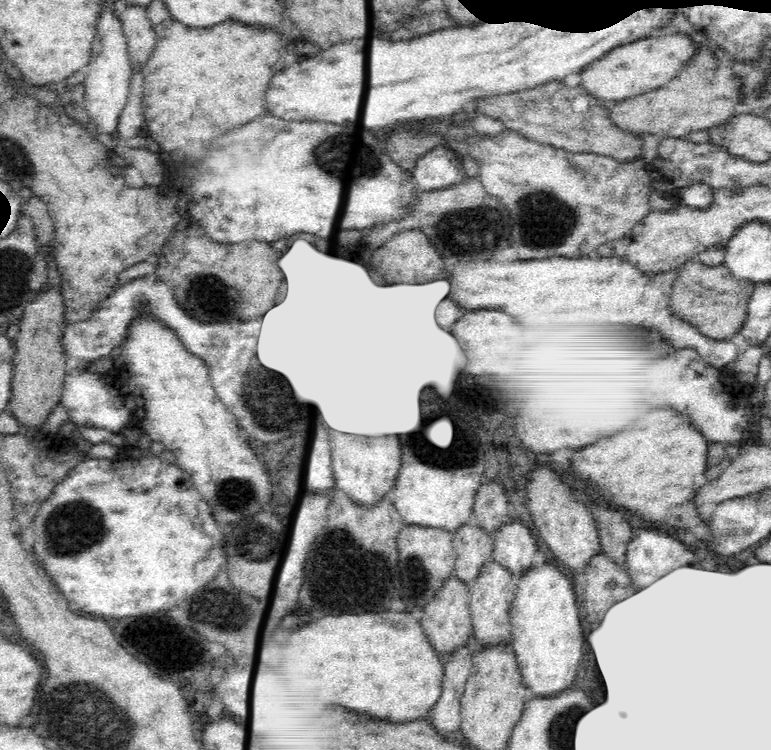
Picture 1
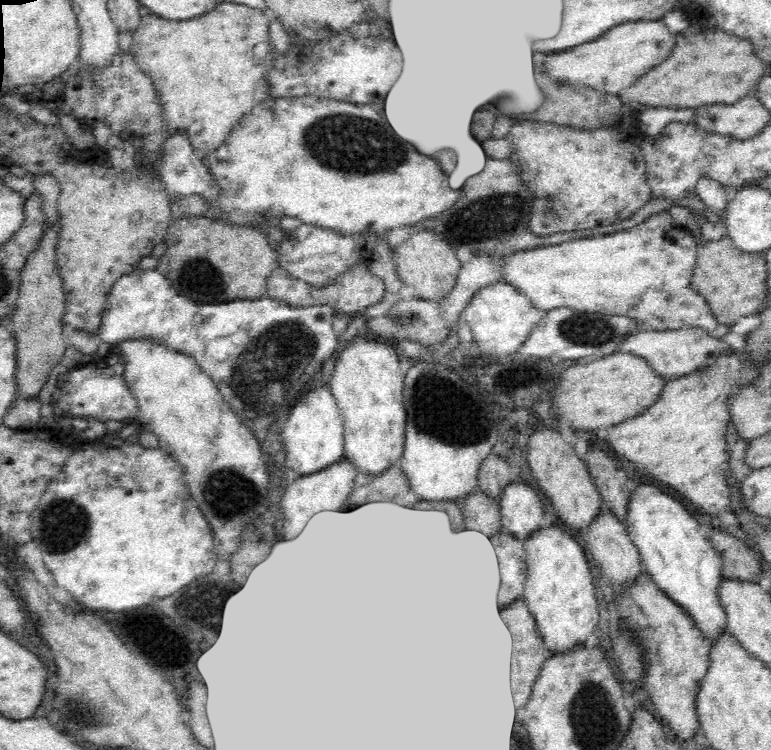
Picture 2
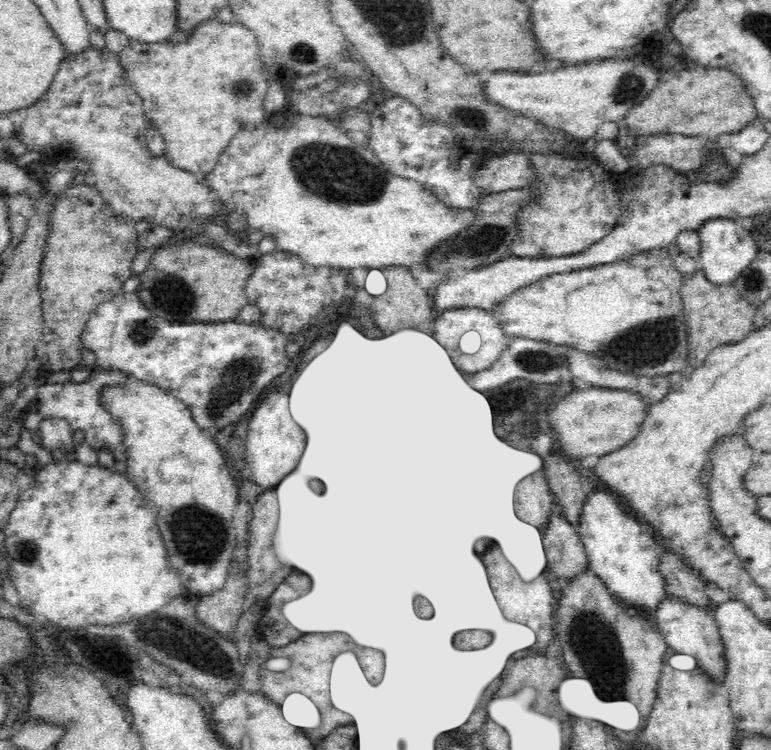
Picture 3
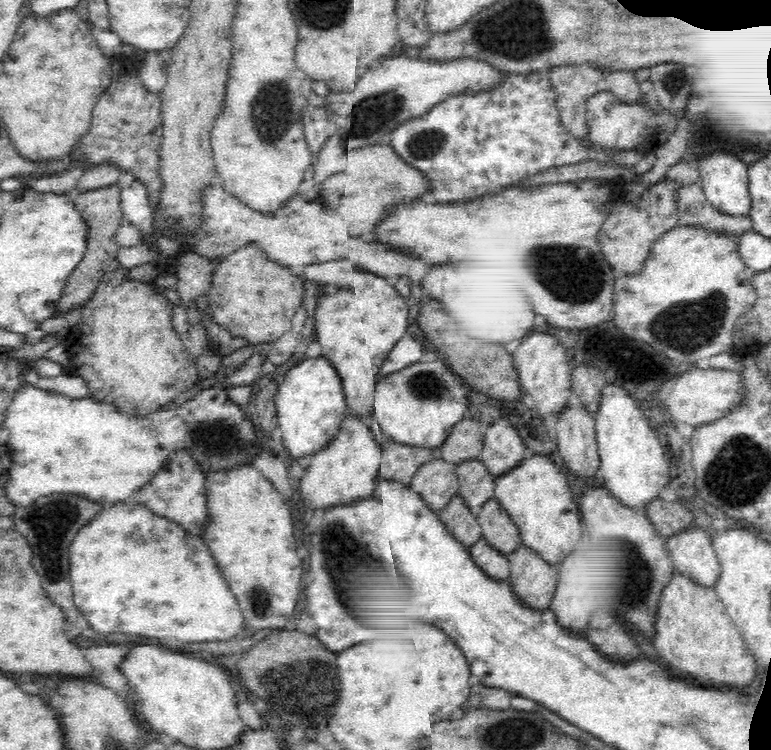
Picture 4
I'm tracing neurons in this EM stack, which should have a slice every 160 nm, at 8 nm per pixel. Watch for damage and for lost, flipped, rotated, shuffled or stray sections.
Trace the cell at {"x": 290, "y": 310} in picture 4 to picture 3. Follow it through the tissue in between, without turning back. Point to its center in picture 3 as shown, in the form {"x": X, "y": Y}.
{"x": 190, "y": 283}

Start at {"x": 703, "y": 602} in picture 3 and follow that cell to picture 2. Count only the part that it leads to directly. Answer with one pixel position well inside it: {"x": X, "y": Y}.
{"x": 741, "y": 564}

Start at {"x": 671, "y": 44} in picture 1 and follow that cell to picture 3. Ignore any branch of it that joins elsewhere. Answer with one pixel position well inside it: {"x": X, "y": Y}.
{"x": 578, "y": 99}

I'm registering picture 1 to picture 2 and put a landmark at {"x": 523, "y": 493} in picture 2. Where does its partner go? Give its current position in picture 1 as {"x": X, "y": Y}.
{"x": 513, "y": 509}

